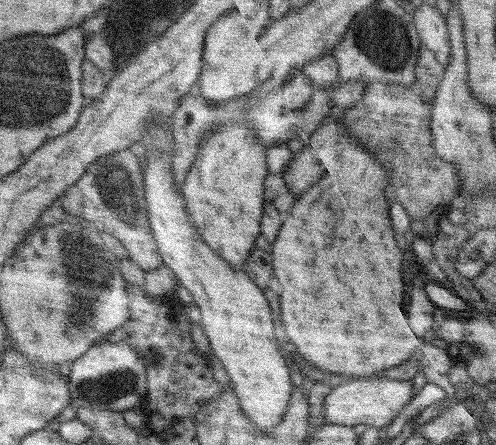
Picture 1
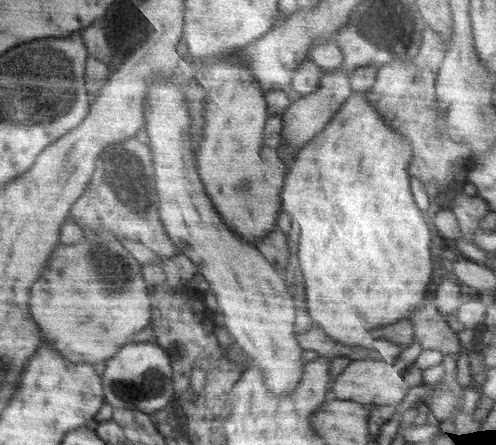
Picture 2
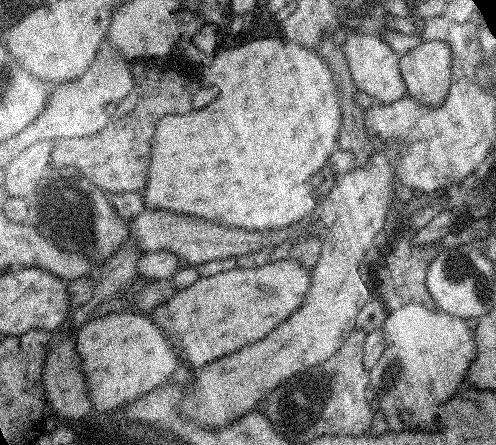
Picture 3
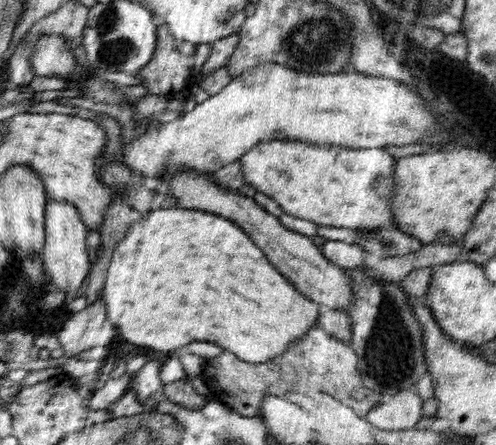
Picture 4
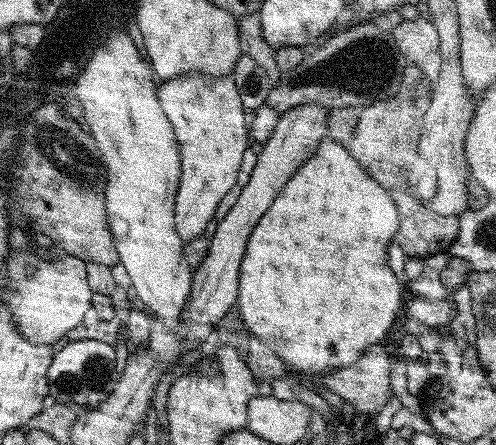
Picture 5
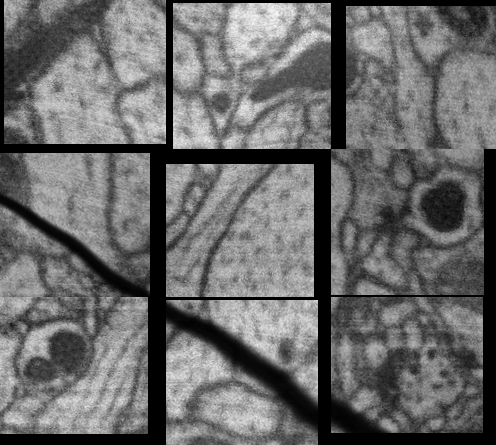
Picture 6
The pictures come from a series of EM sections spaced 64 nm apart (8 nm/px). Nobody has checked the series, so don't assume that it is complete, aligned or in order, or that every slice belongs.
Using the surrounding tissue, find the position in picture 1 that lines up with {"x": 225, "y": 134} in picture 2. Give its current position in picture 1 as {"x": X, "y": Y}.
{"x": 209, "y": 155}

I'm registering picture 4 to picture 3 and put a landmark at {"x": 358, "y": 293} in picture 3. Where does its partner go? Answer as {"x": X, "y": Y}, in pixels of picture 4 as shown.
{"x": 210, "y": 111}

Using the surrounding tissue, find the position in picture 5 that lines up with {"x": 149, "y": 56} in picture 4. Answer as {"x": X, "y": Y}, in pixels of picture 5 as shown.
{"x": 100, "y": 347}

